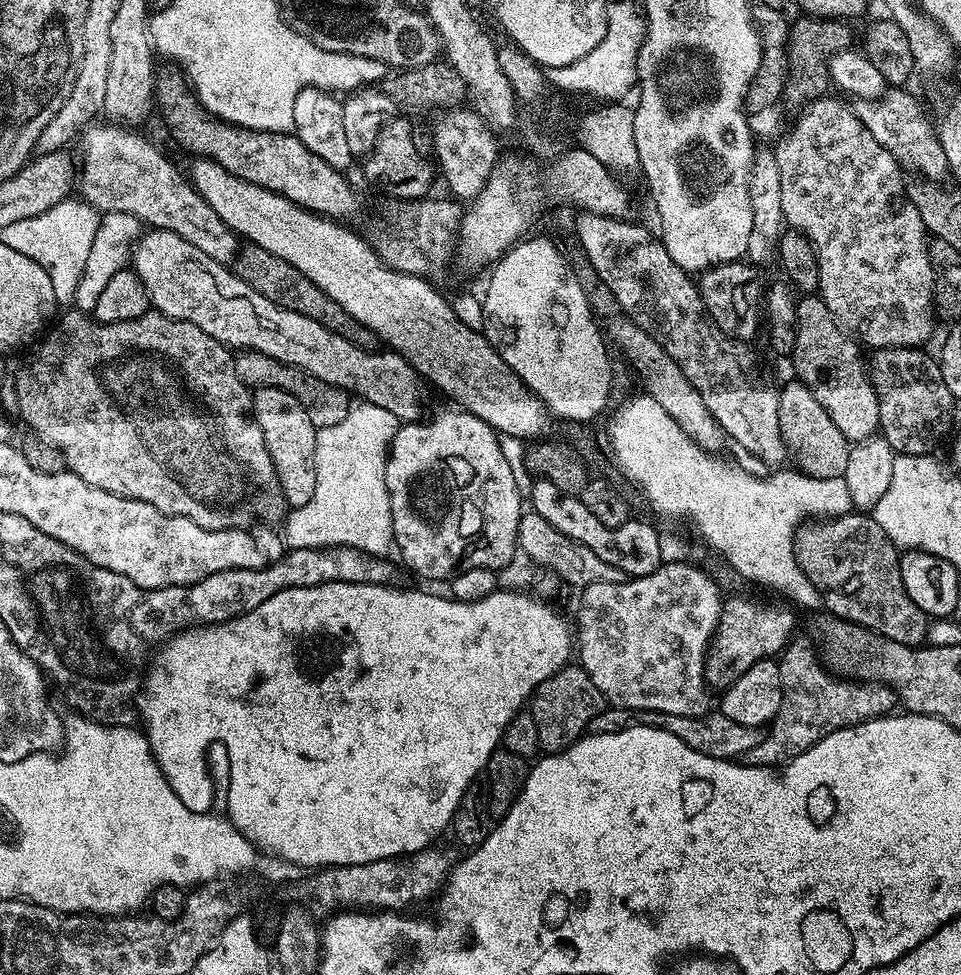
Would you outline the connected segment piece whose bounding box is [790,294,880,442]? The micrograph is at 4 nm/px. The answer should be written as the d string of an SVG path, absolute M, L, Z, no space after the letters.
M804 294L796 302L796 345L790 357L792 368L796 371L795 379L805 384L822 402L822 410L830 414L834 426L842 430L842 434L850 442L865 440L877 435L880 426L880 415L878 414L878 398L868 377L868 366L866 356L863 356L861 345L830 314L823 300L816 294Z

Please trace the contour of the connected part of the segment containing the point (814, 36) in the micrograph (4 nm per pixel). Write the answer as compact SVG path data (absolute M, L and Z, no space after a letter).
M797 15L797 20L791 21L788 40L789 76L786 80L782 104L788 108L803 109L816 100L823 100L829 95L828 88L833 87L831 62L836 56L842 55L853 47L852 28L847 19L832 19L828 16Z

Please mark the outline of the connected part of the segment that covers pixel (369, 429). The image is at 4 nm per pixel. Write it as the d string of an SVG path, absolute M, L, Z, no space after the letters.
M363 402L349 407L334 426L316 433L316 485L314 498L306 506L289 511L282 526L284 543L293 548L356 548L367 556L384 558L393 547L390 494L386 490L386 462L392 439L396 437L398 421L390 410Z

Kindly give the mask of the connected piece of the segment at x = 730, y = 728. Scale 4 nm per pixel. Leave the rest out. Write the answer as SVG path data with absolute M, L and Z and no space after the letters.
M606 706L594 718L590 718L588 732L591 735L610 734L618 730L626 730L630 726L641 724L642 726L654 726L664 728L670 734L682 738L686 746L698 750L715 760L731 760L743 757L750 749L759 742L762 735L759 728L747 728L738 722L730 722L730 718L719 714L709 714L702 716L683 716L682 714L666 714L660 712L636 712L633 708L613 708Z

